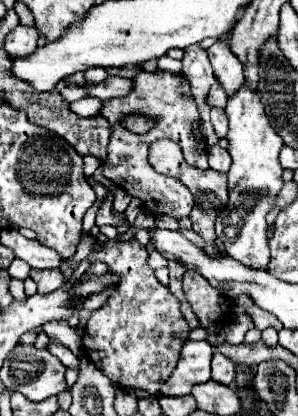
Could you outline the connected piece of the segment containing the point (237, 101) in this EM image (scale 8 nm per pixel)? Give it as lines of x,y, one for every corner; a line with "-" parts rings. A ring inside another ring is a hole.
244,84
228,98
226,114
230,122
228,130
228,152
232,156
232,166
228,170
228,190
230,200
226,208
218,214
216,220
216,234
220,240
226,238
226,228
234,228
234,260
246,264
254,270
268,270
270,262
270,248
268,248
268,222
266,214
276,206
276,196
282,188
282,164
278,160
282,138
270,124
264,104
258,96
258,90
248,88

